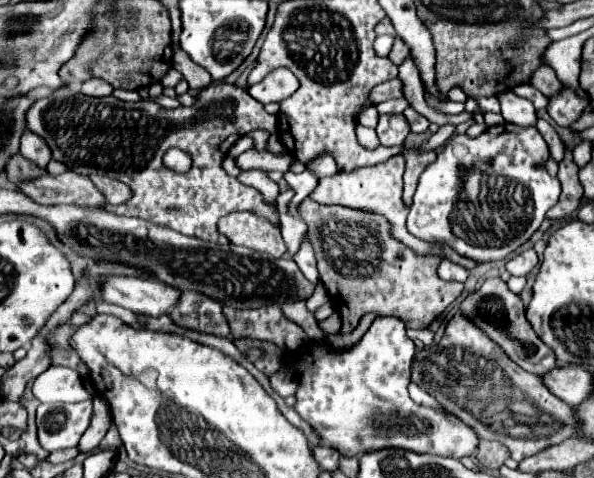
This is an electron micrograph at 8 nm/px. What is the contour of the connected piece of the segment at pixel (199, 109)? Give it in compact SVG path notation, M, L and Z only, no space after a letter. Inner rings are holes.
M211 83L197 95L195 105L179 109L163 109L153 101L125 103L113 95L89 97L59 87L33 103L27 111L27 127L41 135L53 159L65 163L71 171L83 175L83 169L101 169L105 175L127 183L133 197L123 205L105 205L107 211L117 215L149 219L213 243L229 243L217 231L217 221L233 211L253 211L279 225L275 209L263 203L263 195L229 177L223 169L223 159L239 137L255 129L277 133L277 115L269 115L247 89L237 85ZM171 147L189 153L189 171L177 173L163 165L163 155Z

